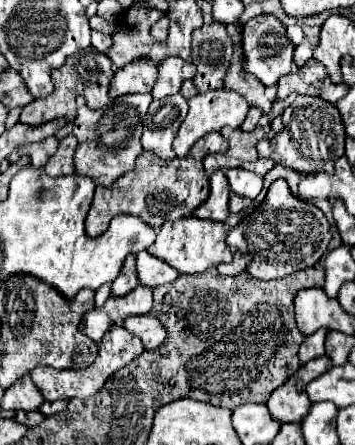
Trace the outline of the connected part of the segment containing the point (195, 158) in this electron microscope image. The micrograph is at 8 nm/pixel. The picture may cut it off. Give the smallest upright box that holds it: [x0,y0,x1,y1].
[86,131,228,237]

